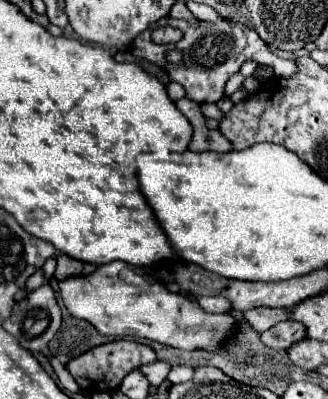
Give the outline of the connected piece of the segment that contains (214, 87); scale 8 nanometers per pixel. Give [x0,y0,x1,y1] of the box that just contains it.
[131,17,297,103]

